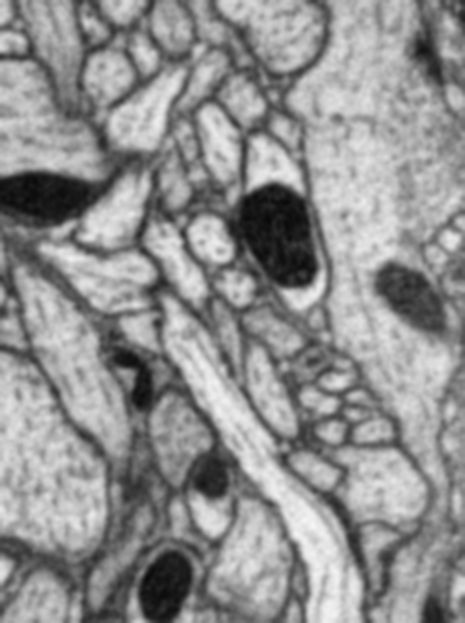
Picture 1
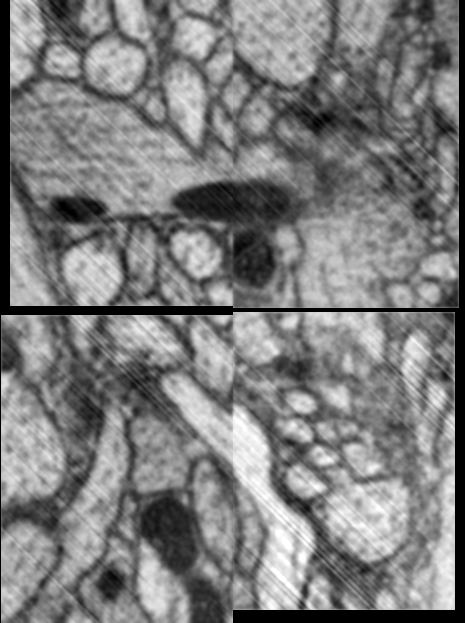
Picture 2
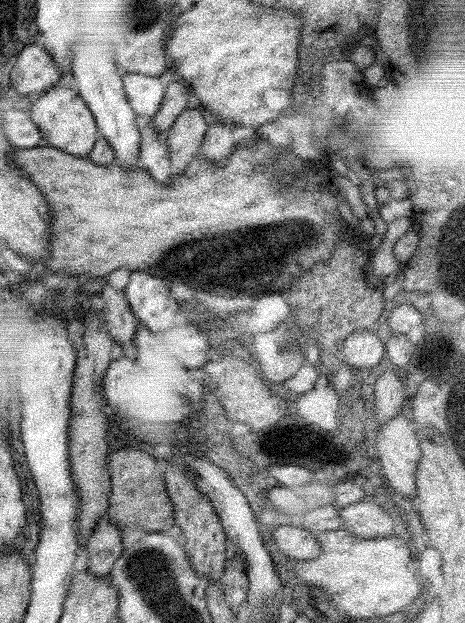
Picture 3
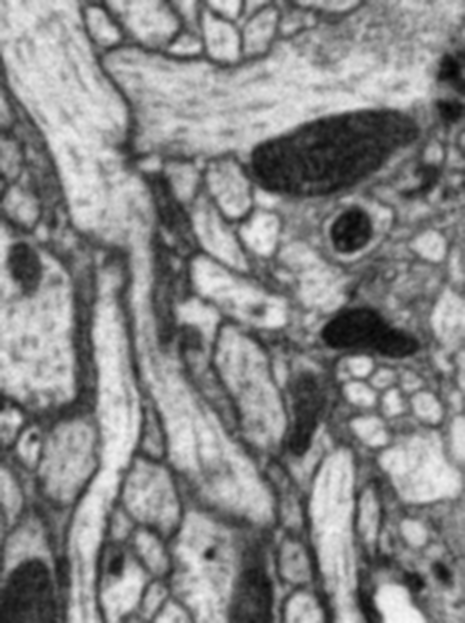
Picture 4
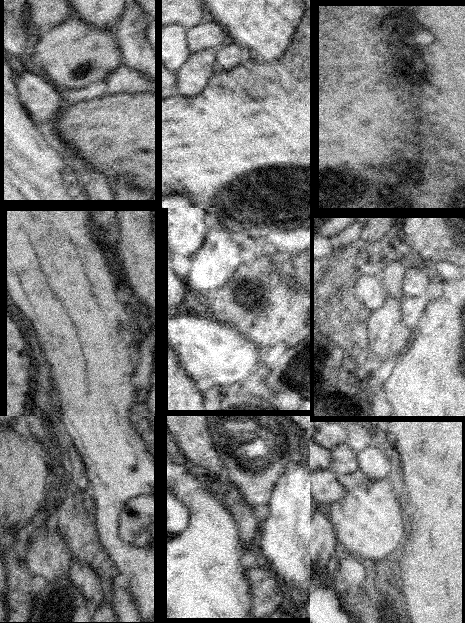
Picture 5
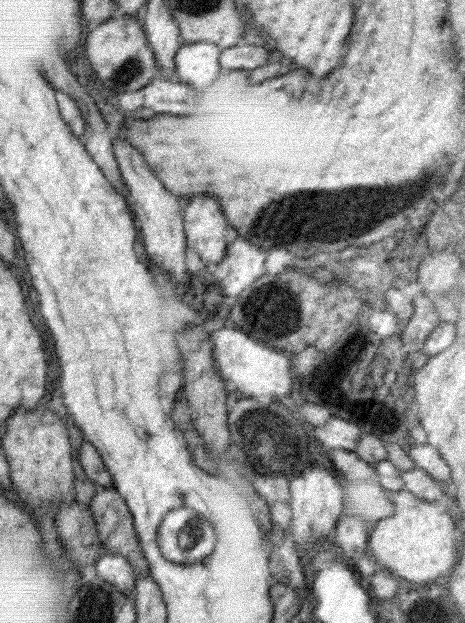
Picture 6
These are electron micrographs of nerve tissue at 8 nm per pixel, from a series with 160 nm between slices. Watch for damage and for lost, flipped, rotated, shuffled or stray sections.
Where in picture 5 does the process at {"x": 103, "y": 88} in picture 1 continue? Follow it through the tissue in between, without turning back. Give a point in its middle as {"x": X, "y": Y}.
{"x": 74, "y": 57}

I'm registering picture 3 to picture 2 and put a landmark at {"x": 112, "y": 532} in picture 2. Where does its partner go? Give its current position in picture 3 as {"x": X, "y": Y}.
{"x": 88, "y": 587}

